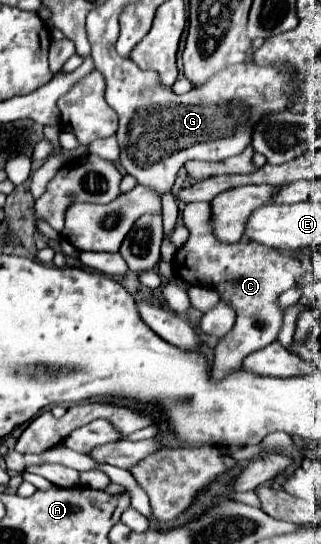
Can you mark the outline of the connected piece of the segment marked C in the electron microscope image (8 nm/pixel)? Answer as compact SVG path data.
M187 203L183 211L183 221L189 229L189 239L183 247L177 249L173 257L173 269L177 277L193 275L189 283L213 287L219 297L223 297L223 301L227 301L237 311L237 323L233 331L223 337L215 347L211 373L221 379L237 371L249 353L259 351L267 347L273 339L277 339L283 325L283 309L277 305L277 299L283 291L297 285L297 279L303 273L303 265L297 257L285 255L265 245L257 245L255 241L219 241L211 227L211 203Z

